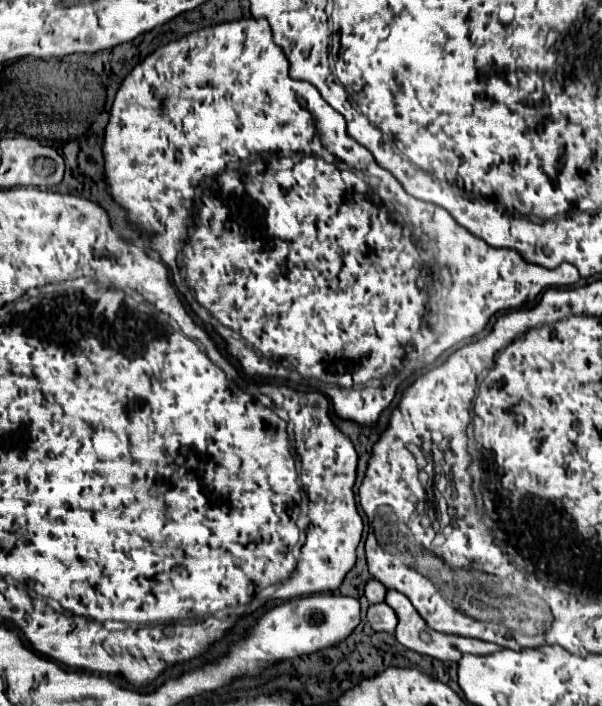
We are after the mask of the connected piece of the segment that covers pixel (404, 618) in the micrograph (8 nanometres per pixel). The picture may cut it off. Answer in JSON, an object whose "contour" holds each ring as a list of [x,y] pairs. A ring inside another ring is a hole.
{"contour":[[[387,590],[385,602],[395,610],[397,618],[399,618],[395,636],[409,650],[415,650],[419,654],[427,654],[427,656],[443,660],[443,662],[449,662],[449,660],[457,662],[463,654],[493,654],[493,652],[501,650],[497,644],[491,644],[491,642],[483,642],[483,640],[477,640],[477,638],[465,638],[465,636],[453,636],[453,634],[439,634],[437,630],[431,630],[425,624],[425,620],[419,616],[419,612],[413,608],[413,604],[409,602],[409,598],[403,596],[397,590]]]}

